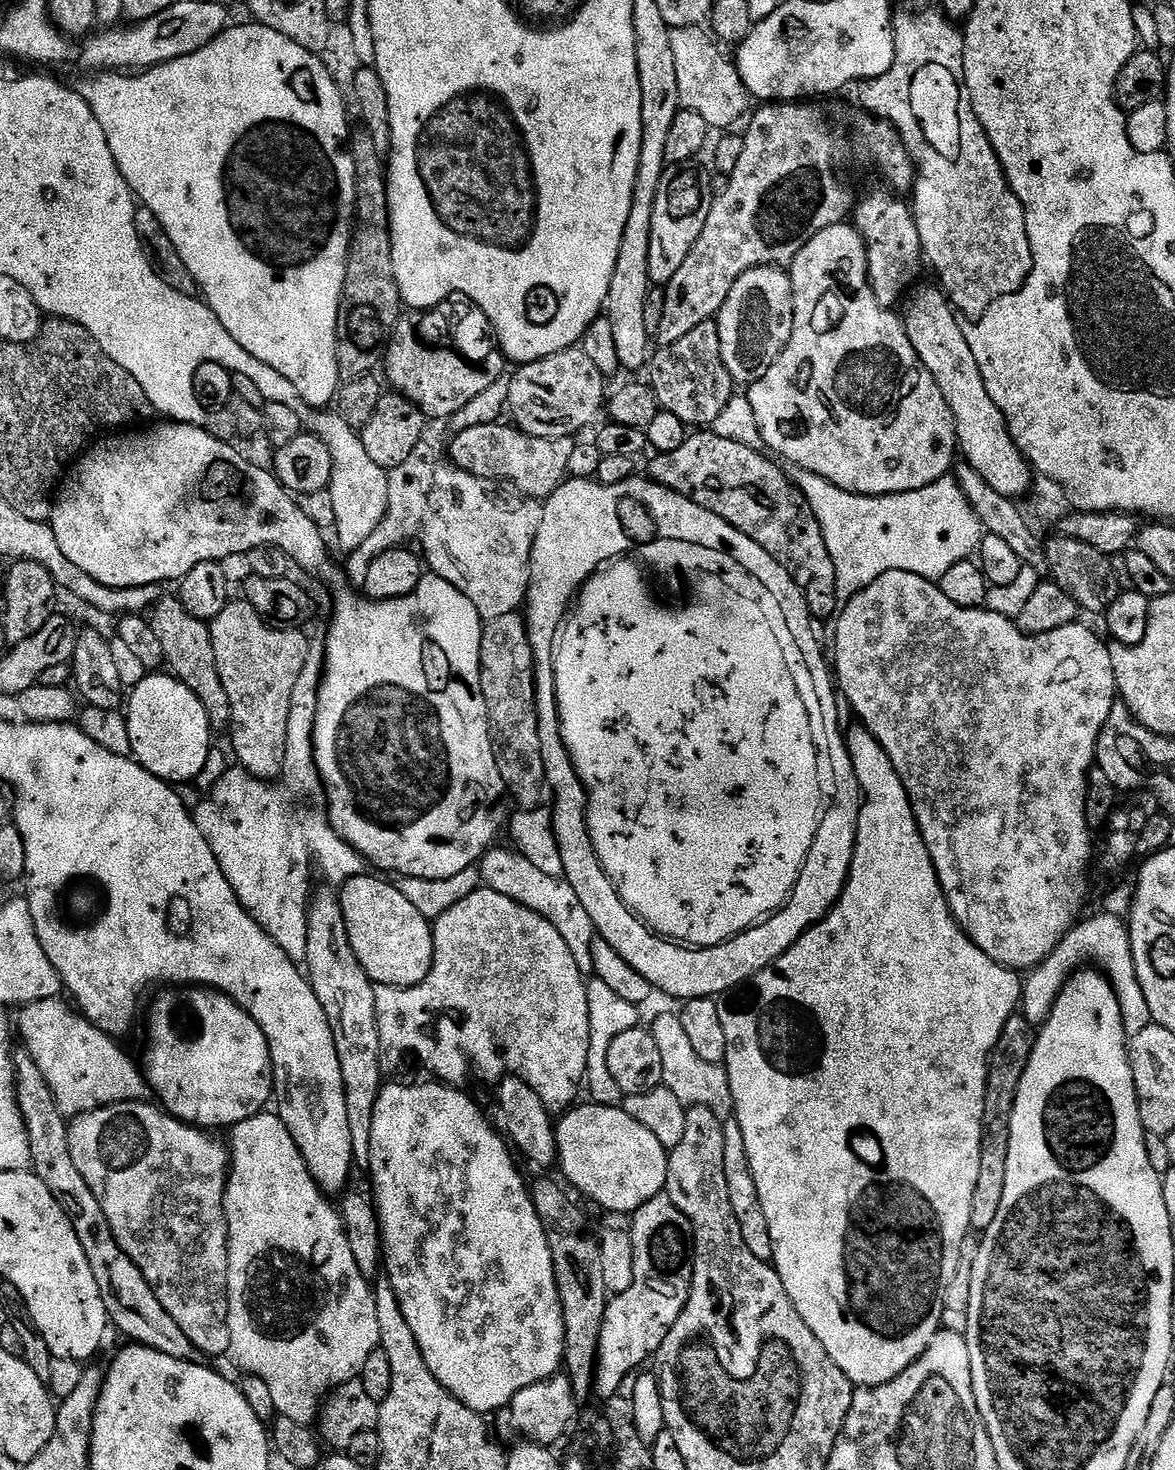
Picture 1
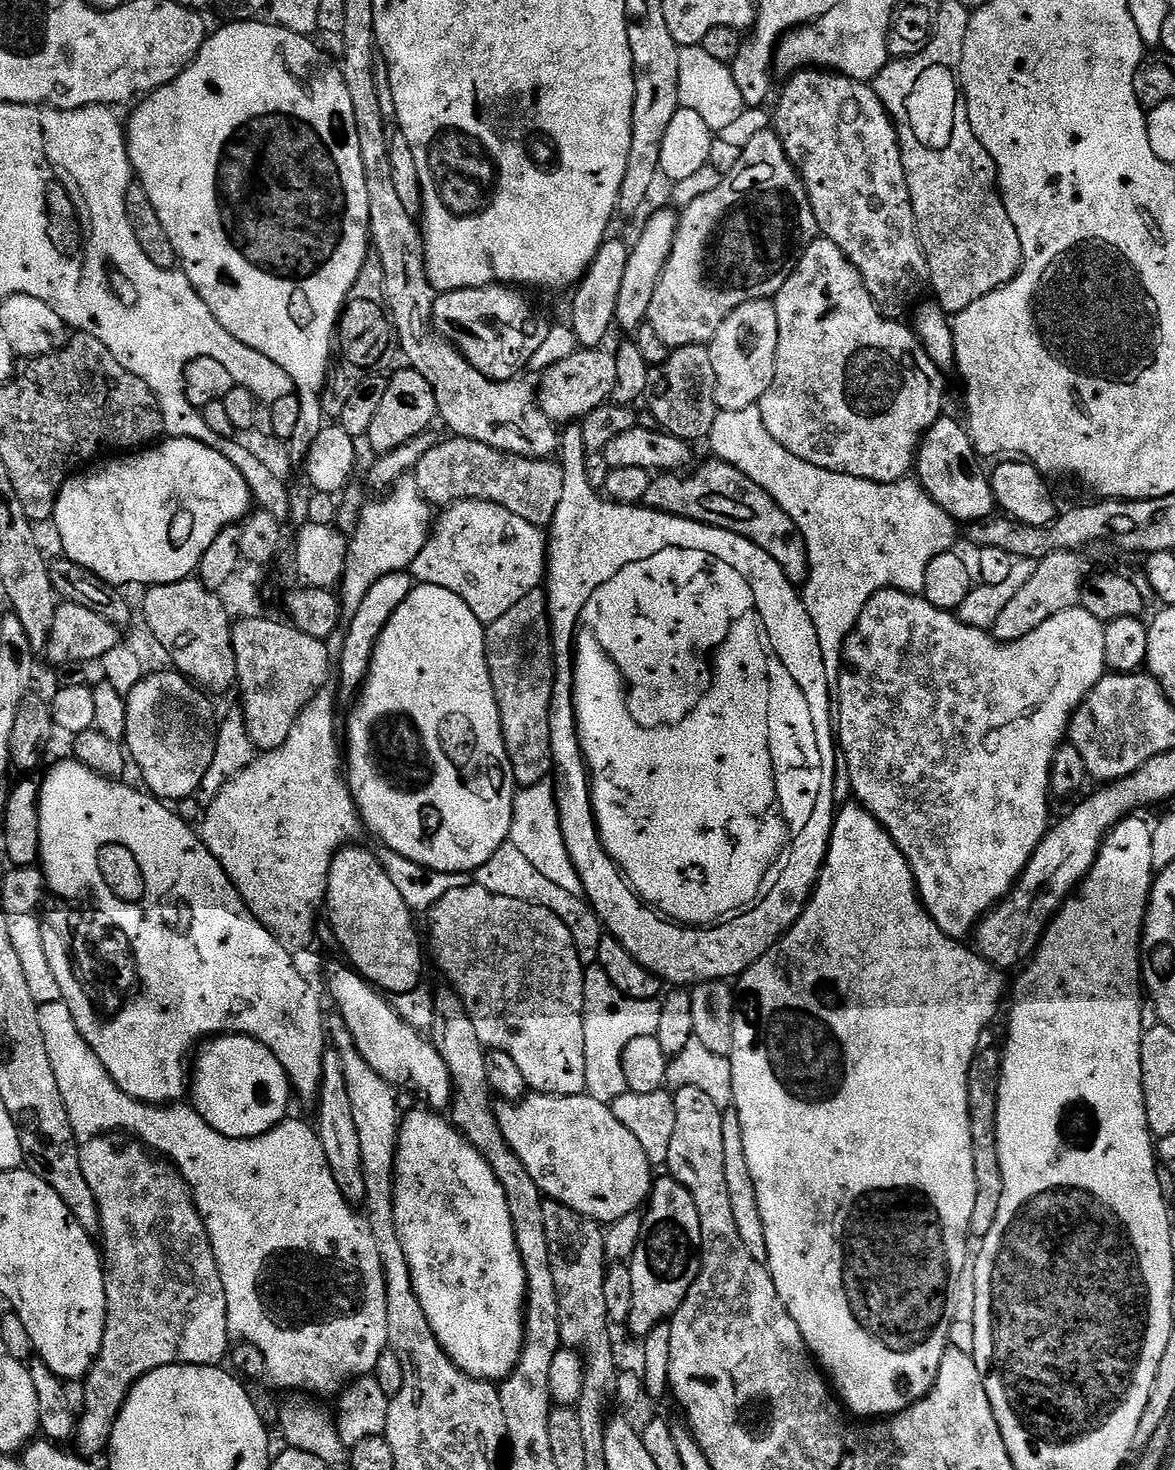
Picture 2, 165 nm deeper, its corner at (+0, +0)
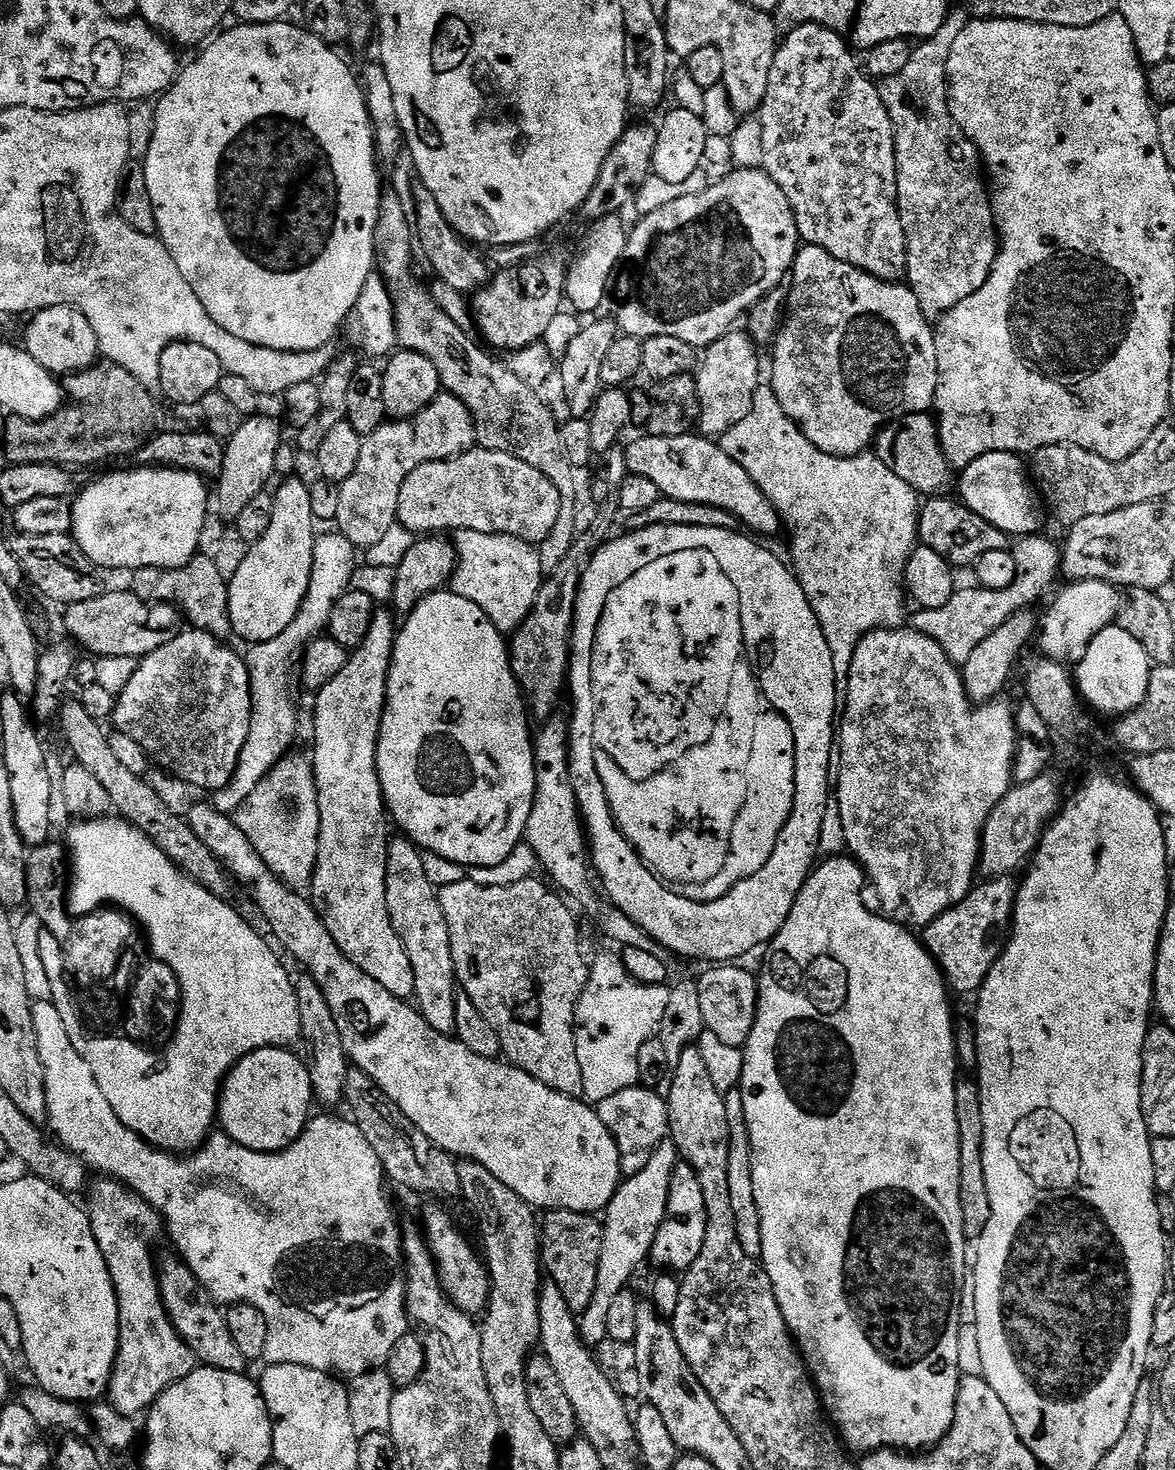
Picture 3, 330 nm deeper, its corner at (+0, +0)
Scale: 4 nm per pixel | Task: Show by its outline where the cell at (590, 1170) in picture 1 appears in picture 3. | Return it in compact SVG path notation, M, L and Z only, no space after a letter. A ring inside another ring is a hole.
M204 802L204 804L194 805L189 812L186 812L186 819L188 825L194 830L194 834L198 834L198 838L202 838L206 842L206 846L210 846L212 853L220 859L220 863L230 873L231 879L238 882L238 884L240 880L241 886L248 888L253 902L256 903L257 910L264 915L265 922L272 927L272 932L276 935L277 941L275 940L275 943L281 949L284 947L304 967L303 971L312 976L314 982L318 982L318 986L322 986L322 994L326 994L326 1002L330 1002L330 1010L334 1010L334 1022L338 1022L338 1034L342 1034L342 1042L348 1051L349 1061L355 1067L361 1068L370 1078L374 1078L374 1082L400 1107L402 1114L406 1114L406 1118L410 1118L410 1122L414 1122L414 1126L418 1126L418 1130L422 1130L422 1134L426 1134L426 1138L430 1138L436 1147L448 1152L454 1158L473 1160L482 1166L486 1166L486 1170L490 1170L490 1174L494 1174L494 1178L498 1178L498 1182L510 1186L510 1190L514 1190L514 1194L518 1194L518 1198L522 1198L525 1202L531 1204L533 1209L587 1212L589 1214L603 1213L604 1209L608 1207L610 1198L614 1198L614 1194L622 1183L620 1154L610 1130L606 1130L602 1118L598 1118L595 1107L591 1103L574 1096L567 1096L542 1082L538 1082L538 1078L526 1074L526 1070L516 1067L511 1062L505 1062L503 1059L487 1060L481 1058L480 1055L474 1054L474 1050L466 1050L466 1046L462 1046L462 1042L457 1040L455 1035L443 1036L438 1030L434 1030L434 1026L430 1026L430 1022L426 1022L426 1018L422 1018L420 1011L413 1007L408 1000L399 1000L394 994L390 994L390 990L386 990L386 986L378 986L378 982L374 982L374 978L370 978L370 974L366 974L361 968L354 966L354 962L350 958L346 958L346 954L342 954L342 950L338 950L334 938L330 938L330 930L326 930L326 926L320 915L316 913L316 908L312 905L311 899L307 895L301 894L297 889L285 884L283 880L278 879L273 874L270 866L266 866L266 862L262 862L258 850L254 850L254 846L250 844L250 838L246 838L246 834L242 834L242 830L236 825L236 821L231 815L218 812L212 807L211 803Z

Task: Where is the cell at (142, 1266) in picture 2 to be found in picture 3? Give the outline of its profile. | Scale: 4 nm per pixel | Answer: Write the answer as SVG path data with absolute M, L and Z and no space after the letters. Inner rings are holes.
M100 1178L97 1182L92 1192L92 1208L87 1209L87 1214L98 1250L106 1258L120 1311L120 1349L106 1396L118 1414L140 1418L165 1390L185 1380L198 1366L196 1356L176 1332L160 1300L158 1264L155 1259L152 1261L152 1243L165 1235L166 1225L150 1202L111 1178Z

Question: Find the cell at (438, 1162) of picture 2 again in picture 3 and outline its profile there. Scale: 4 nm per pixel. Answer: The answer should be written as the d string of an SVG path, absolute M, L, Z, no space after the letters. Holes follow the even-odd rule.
M428 1208L424 1212L423 1231L428 1237L432 1256L436 1259L436 1269L448 1298L463 1312L483 1313L488 1307L488 1296L492 1293L492 1278L488 1274L487 1263L476 1248L452 1225L452 1216L444 1208Z

